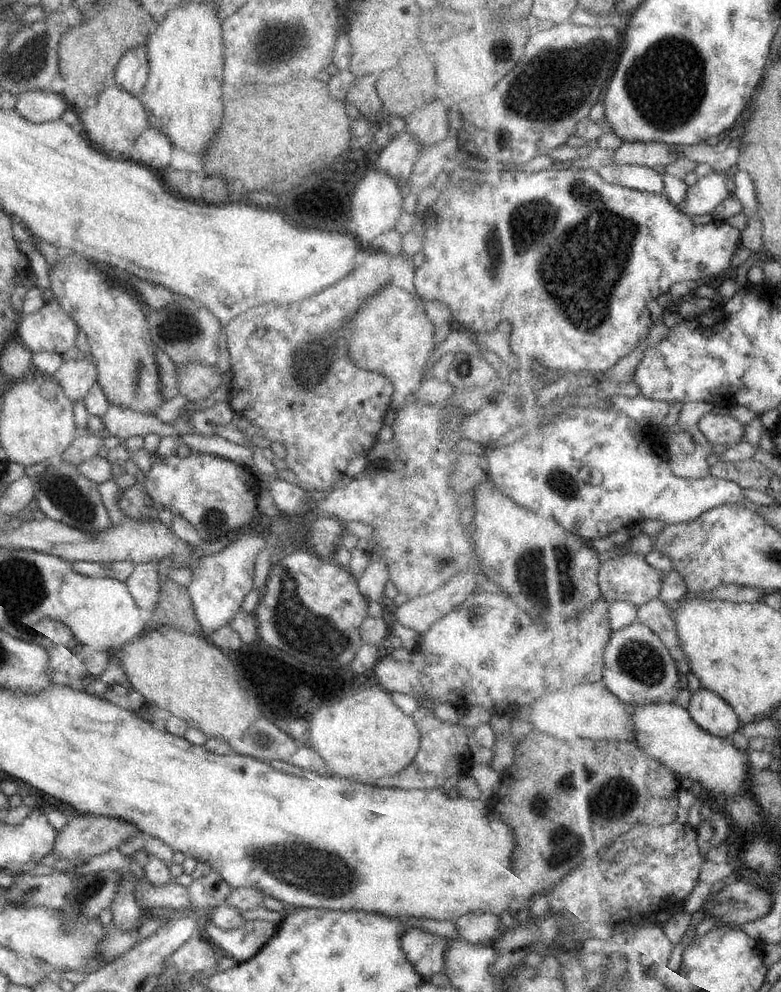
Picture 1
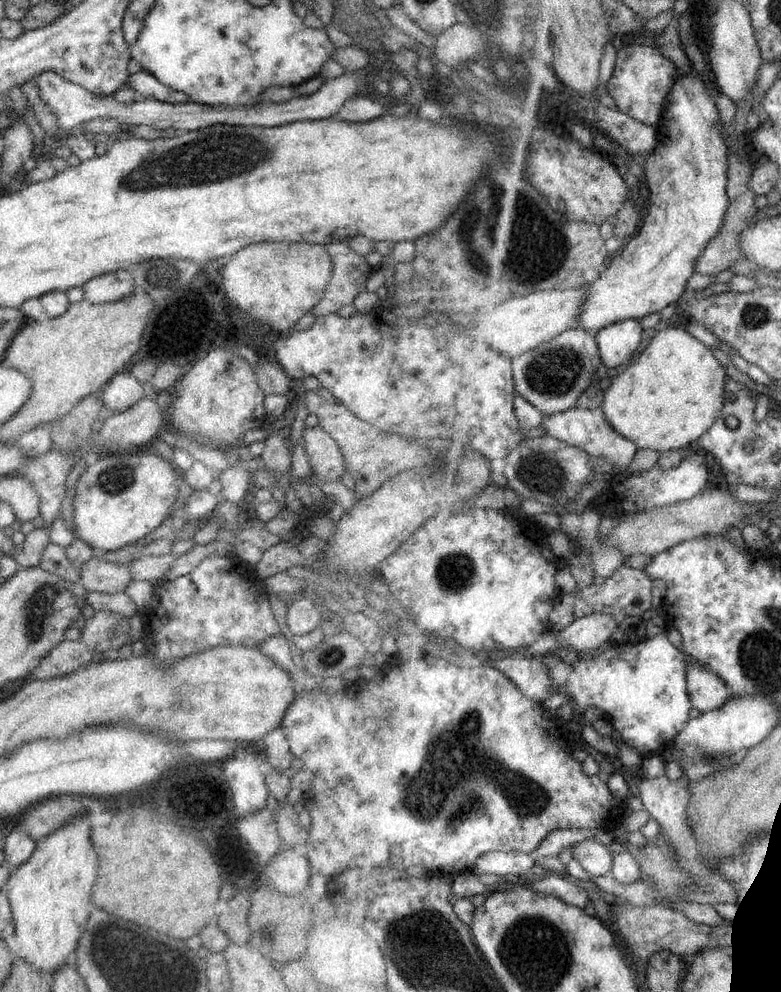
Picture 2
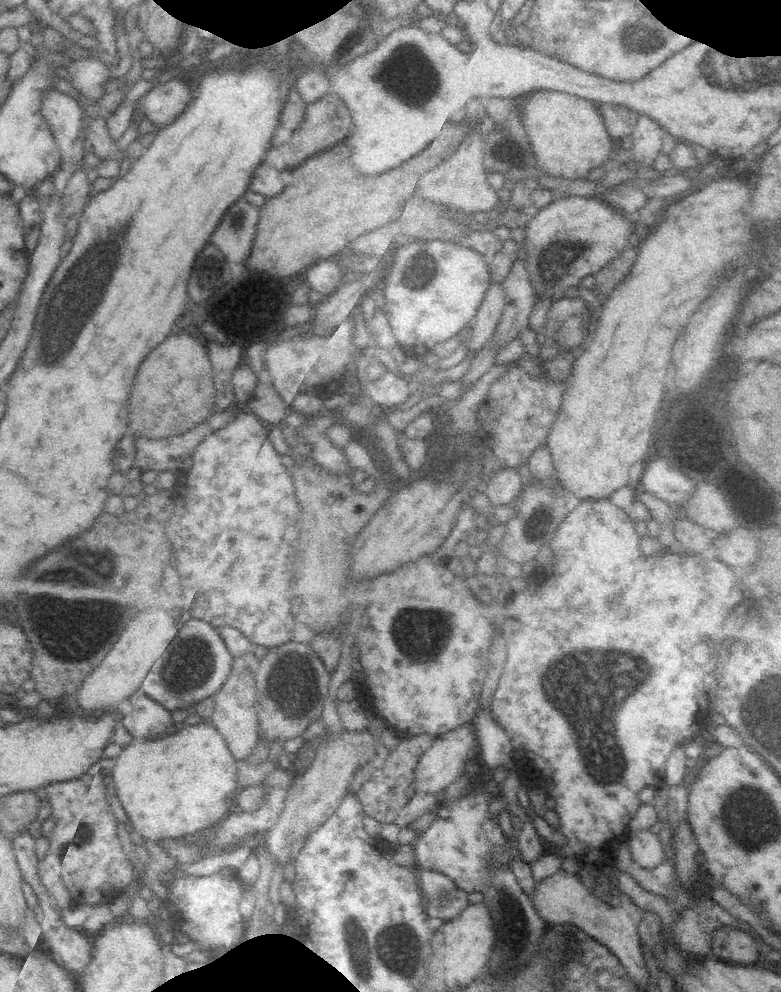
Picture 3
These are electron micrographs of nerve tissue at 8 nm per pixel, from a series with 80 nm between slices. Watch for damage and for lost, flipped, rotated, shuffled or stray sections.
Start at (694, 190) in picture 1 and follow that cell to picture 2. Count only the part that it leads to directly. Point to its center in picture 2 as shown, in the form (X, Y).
(598, 859)

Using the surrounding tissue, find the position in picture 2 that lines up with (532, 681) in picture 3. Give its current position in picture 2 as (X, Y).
(471, 701)

